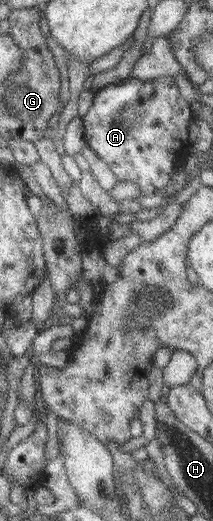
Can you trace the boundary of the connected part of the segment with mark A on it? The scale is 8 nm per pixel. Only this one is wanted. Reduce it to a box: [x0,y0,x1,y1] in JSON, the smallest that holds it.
[82,77,193,195]

